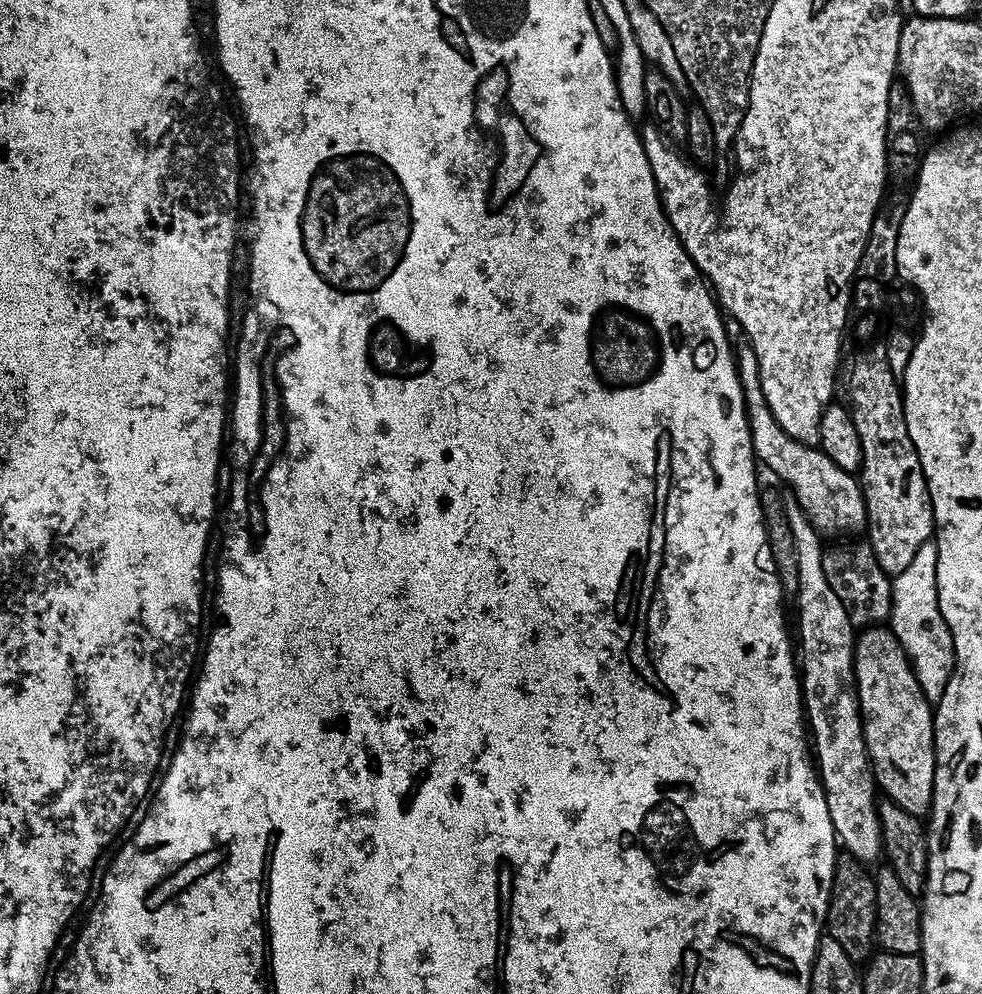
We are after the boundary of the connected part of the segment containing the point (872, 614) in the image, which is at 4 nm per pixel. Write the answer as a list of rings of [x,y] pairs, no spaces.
[[[848,538],[845,544],[828,544],[822,554],[822,570],[826,574],[826,582],[830,582],[830,590],[834,590],[834,594],[838,598],[838,602],[842,602],[842,610],[846,610],[846,614],[850,618],[853,629],[863,630],[873,626],[880,626],[891,617],[892,614],[892,580],[882,570],[882,566],[878,566],[878,558],[874,554],[872,545],[867,539],[852,540],[856,538]]]

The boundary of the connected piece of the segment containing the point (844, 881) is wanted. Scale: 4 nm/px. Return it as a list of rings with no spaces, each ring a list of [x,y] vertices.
[[[844,854],[837,859],[826,921],[827,935],[833,936],[857,962],[867,961],[873,955],[876,935],[876,881],[864,868],[867,867],[853,856]]]

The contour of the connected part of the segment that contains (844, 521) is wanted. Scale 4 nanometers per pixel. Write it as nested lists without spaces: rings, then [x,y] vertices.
[[[747,342],[741,344],[735,347],[734,355],[739,370],[740,384],[743,387],[744,403],[747,406],[752,449],[757,461],[792,488],[797,498],[795,500],[797,505],[821,535],[848,532],[842,534],[845,535],[855,533],[852,531],[858,529],[861,531],[867,523],[867,516],[863,488],[857,477],[838,467],[819,447],[798,443],[781,430],[772,411],[769,410],[765,395],[762,394],[757,355],[754,354],[751,344]]]

